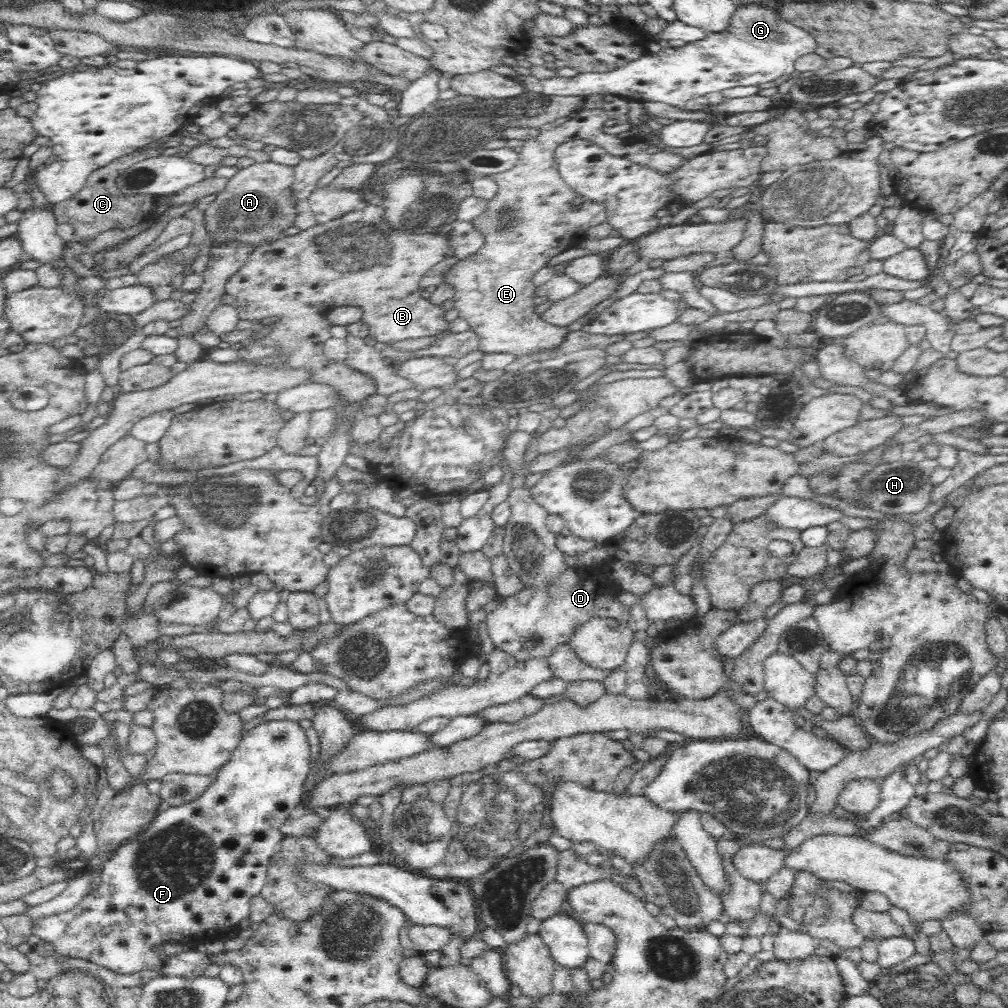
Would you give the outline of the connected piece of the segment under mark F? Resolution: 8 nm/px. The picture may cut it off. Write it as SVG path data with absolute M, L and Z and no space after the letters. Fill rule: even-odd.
M272 720L256 726L253 730L244 731L239 746L233 751L231 758L215 773L213 784L205 790L202 796L187 804L169 807L168 810L158 812L155 819L144 831L134 836L132 840L120 845L110 855L110 859L103 864L101 884L96 890L88 892L72 909L33 919L33 933L41 938L41 943L50 944L58 955L84 958L84 960L90 960L90 962L110 969L116 974L134 974L140 970L158 970L161 972L167 956L152 950L160 942L180 942L186 945L188 942L202 942L202 938L206 938L210 934L210 930L226 932L226 930L230 931L230 928L236 928L244 918L249 918L250 899L261 894L261 890L264 888L271 857L276 853L279 843L284 838L280 828L289 817L290 812L302 802L304 782L306 782L310 768L312 768L311 760L310 744L305 730L300 727L298 721Z

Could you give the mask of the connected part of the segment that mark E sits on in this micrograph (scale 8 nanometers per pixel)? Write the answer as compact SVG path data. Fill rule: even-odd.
M580 108L574 114L576 116L570 116L560 126L546 128L535 137L527 137L512 170L488 175L497 184L496 196L471 222L484 236L484 246L472 257L444 264L444 272L440 272L440 284L448 284L455 289L455 296L451 299L454 309L460 312L460 318L468 321L470 330L478 335L478 350L485 354L508 353L521 357L554 352L569 333L566 327L547 324L536 314L537 306L530 291L532 280L554 256L582 243L588 228L602 224L607 216L606 205L594 202L592 208L590 200L580 198L566 186L566 181L556 170L559 166L554 162L554 150L558 146L570 140L590 139L612 156L626 157L662 174L672 172L684 162L682 156L659 149L648 141L639 143L634 138L628 140L629 135L617 137L602 133L604 122L609 118L602 108ZM576 200L580 202L576 204ZM528 202L534 202L534 206L530 208Z

